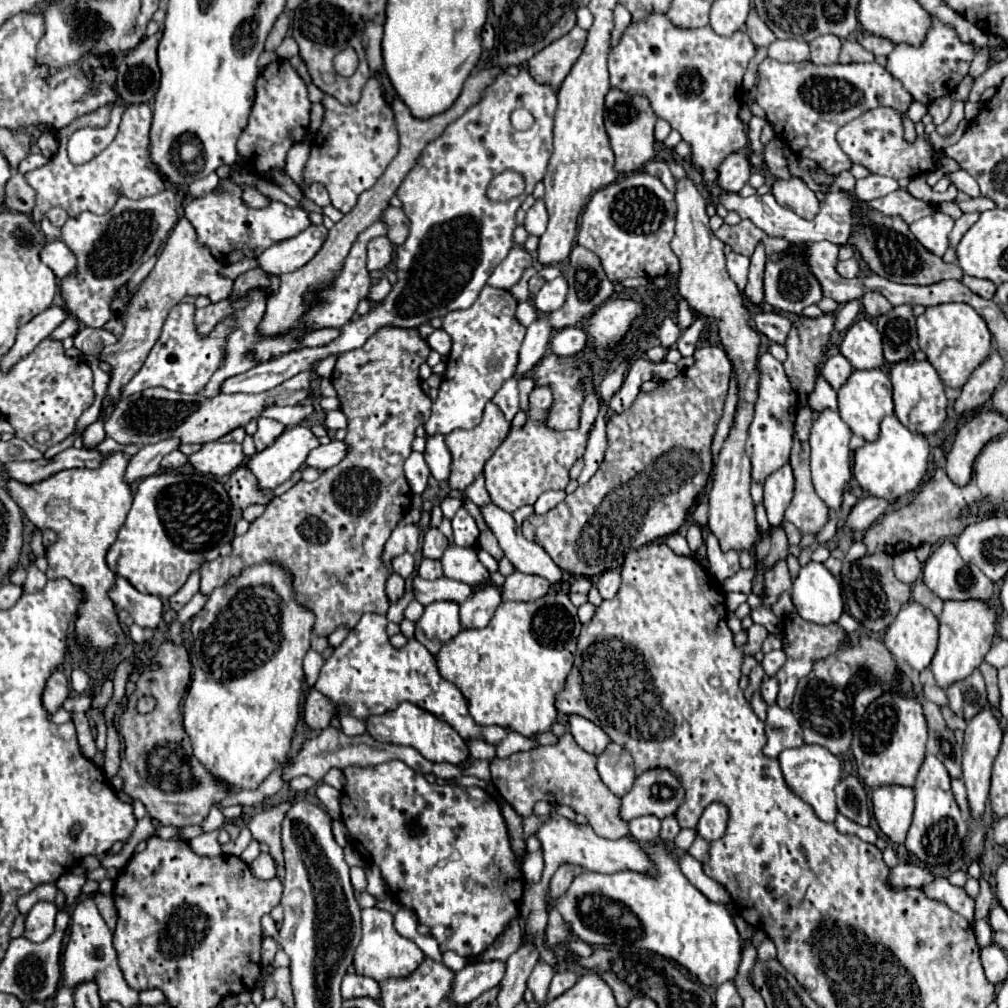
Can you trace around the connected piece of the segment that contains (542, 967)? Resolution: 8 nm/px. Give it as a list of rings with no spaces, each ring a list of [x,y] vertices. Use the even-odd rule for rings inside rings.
[[[538,961],[536,967],[532,969],[532,973],[530,973],[530,977],[528,977],[528,987],[532,989],[536,1001],[546,1003],[548,985],[550,985],[554,973],[556,973],[556,971],[552,969],[552,965],[548,965],[548,963],[544,963],[544,961]]]

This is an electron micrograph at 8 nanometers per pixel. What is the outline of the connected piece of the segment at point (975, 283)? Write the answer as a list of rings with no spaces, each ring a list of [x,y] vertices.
[[[964,275],[964,277],[962,277],[962,283],[968,285],[976,295],[980,295],[980,297],[984,297],[984,299],[992,299],[994,293],[996,293],[996,285],[994,285],[990,279],[976,279],[976,277]]]

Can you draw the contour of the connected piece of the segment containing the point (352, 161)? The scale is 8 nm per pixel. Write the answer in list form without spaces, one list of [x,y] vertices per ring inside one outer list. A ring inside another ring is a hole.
[[[370,77],[362,89],[362,97],[356,105],[342,105],[332,95],[322,97],[324,121],[318,129],[316,145],[312,147],[310,159],[304,165],[304,185],[322,183],[331,196],[331,203],[343,214],[352,210],[360,193],[368,191],[388,167],[388,161],[396,155],[398,133],[392,121],[392,109],[386,103],[380,83]]]

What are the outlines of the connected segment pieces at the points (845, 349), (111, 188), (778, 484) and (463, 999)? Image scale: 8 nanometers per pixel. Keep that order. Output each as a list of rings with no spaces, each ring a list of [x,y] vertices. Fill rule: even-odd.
[[[868,319],[854,321],[842,337],[840,353],[852,363],[854,369],[884,367],[882,339],[876,325]]]
[[[146,103],[140,105],[128,105],[124,115],[122,115],[122,123],[118,129],[118,137],[92,161],[84,163],[84,165],[72,165],[68,161],[66,155],[66,141],[72,135],[72,131],[76,131],[78,127],[84,125],[94,125],[94,127],[102,127],[108,119],[110,109],[108,107],[100,107],[96,111],[90,111],[78,119],[74,119],[70,125],[62,127],[58,131],[58,151],[56,155],[50,157],[50,161],[34,171],[28,171],[24,175],[24,179],[28,181],[28,185],[32,185],[32,189],[36,191],[36,205],[32,209],[32,221],[38,225],[40,219],[44,217],[44,213],[52,207],[62,207],[70,213],[70,217],[80,215],[82,211],[92,211],[96,215],[104,215],[108,213],[118,199],[118,193],[122,191],[122,195],[126,195],[128,199],[144,199],[148,195],[156,195],[160,191],[164,191],[164,179],[160,175],[160,171],[154,167],[154,163],[150,161],[150,123],[152,123],[152,111]]]
[[[782,465],[778,471],[770,473],[764,481],[764,507],[772,527],[778,527],[784,521],[786,507],[792,501],[794,475],[790,465]]]
[[[478,961],[468,963],[462,971],[456,973],[452,999],[458,1005],[470,1003],[472,999],[480,997],[484,991],[496,987],[502,981],[502,967],[506,967],[504,961]]]

